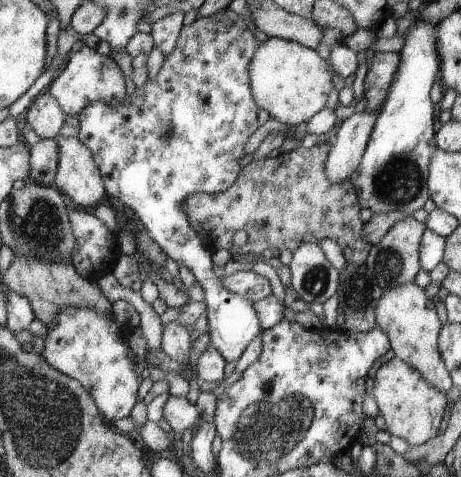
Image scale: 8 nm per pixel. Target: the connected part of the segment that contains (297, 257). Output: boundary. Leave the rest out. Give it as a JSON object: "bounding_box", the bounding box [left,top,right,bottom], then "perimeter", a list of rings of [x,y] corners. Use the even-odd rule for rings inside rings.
{"bounding_box":[290,243,339,305],"perimeter":[[[305,243],[293,251],[290,262],[292,288],[309,305],[324,305],[339,290],[339,272],[328,262],[319,246]]]}

